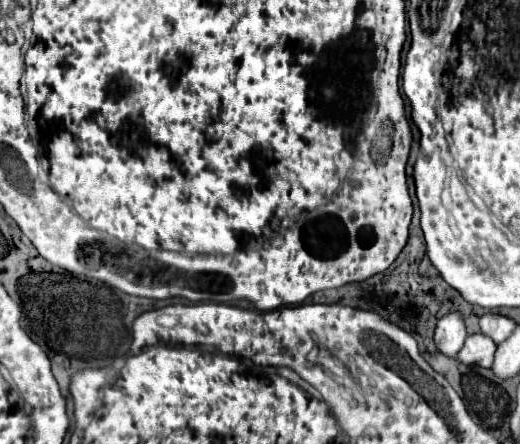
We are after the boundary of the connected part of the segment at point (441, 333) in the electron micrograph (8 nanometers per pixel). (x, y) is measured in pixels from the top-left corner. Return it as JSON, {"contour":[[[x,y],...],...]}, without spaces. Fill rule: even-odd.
{"contour":[[[450,312],[438,320],[434,330],[434,344],[436,350],[448,358],[456,356],[466,340],[466,326],[460,312]]]}

